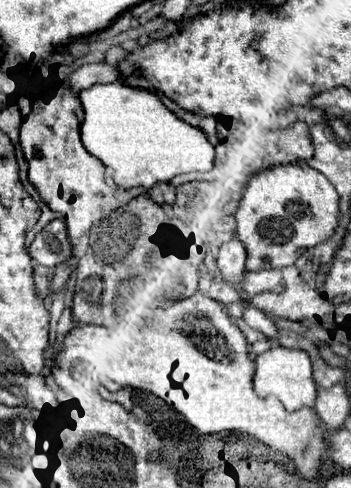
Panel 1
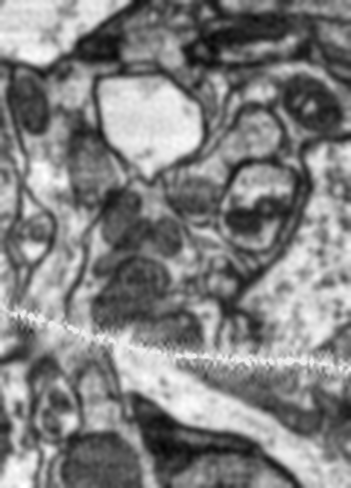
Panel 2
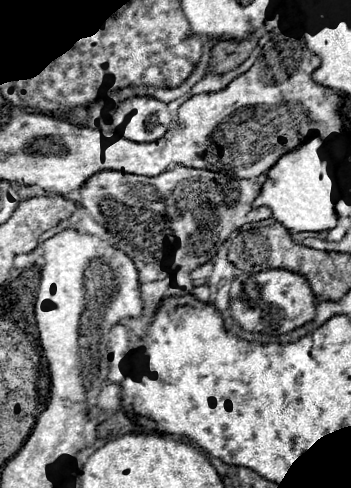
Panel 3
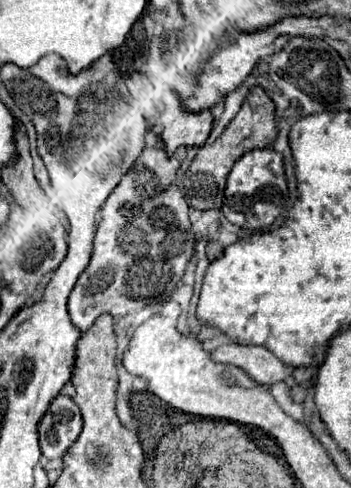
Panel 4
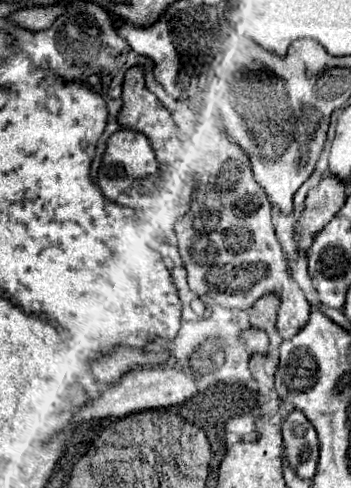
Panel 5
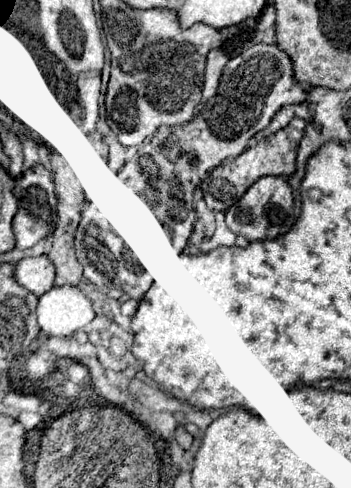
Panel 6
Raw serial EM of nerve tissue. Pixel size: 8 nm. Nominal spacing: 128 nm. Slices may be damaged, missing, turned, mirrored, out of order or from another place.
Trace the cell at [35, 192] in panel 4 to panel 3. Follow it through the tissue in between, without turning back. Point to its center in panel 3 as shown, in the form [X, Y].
[226, 56]

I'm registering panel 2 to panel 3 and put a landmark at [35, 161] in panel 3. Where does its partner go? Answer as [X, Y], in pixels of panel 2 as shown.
[42, 362]

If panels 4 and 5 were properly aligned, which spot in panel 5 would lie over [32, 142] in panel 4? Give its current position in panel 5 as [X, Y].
[331, 135]

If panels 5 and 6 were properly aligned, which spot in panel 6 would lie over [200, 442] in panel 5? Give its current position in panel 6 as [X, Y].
[63, 430]

